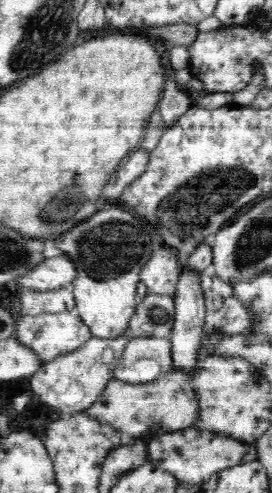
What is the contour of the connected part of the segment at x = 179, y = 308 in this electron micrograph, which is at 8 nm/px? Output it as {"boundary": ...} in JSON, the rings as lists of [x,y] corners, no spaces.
{"boundary":[[[183,266],[176,283],[174,293],[174,324],[172,325],[171,336],[171,355],[173,358],[173,367],[185,372],[191,372],[195,369],[198,362],[198,349],[202,340],[205,325],[205,296],[201,288],[200,273],[193,268]]]}

